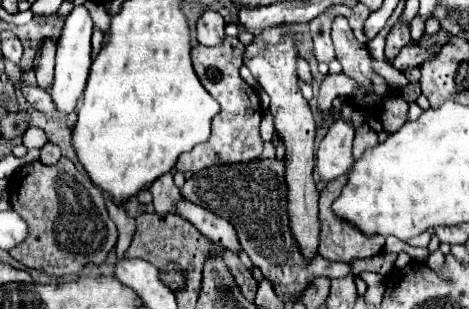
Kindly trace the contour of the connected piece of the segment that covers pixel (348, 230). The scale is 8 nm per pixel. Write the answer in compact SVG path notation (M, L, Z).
M340 176L336 180L332 180L322 192L320 192L320 244L318 244L318 254L328 258L328 260L336 260L336 262L352 262L354 258L368 258L378 254L384 248L384 236L376 234L376 236L366 236L364 232L360 232L354 224L350 224L344 218L338 218L332 210L332 202L340 196L344 184L346 184L348 176Z

